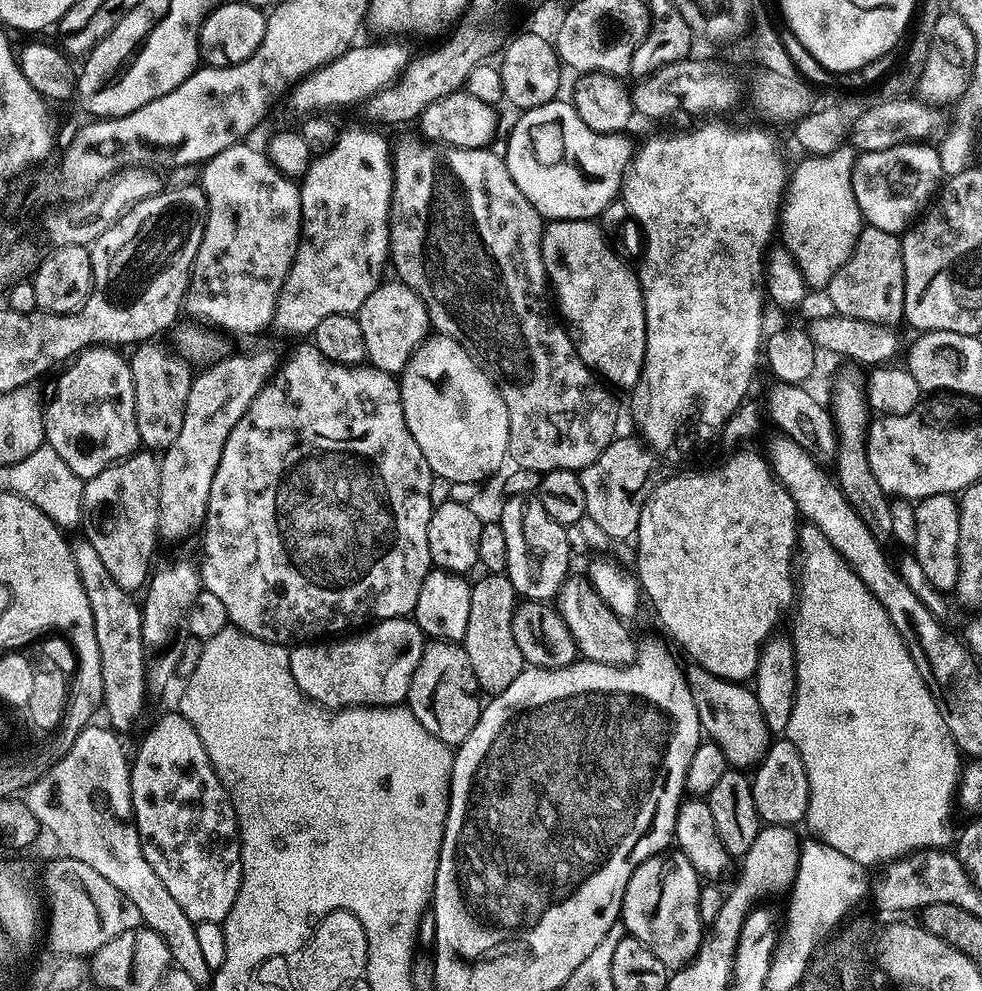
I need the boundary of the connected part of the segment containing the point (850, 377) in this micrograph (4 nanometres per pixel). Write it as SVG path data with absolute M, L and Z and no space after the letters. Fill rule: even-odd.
M848 367L847 376L840 377L834 384L830 411L837 435L837 465L840 464L838 485L849 503L858 510L870 510L869 519L882 528L889 529L889 510L891 503L887 493L884 493L869 469L867 453L867 432L870 423L870 409L865 389L858 380L855 367ZM866 509L866 510L865 510ZM876 522L877 524L876 524Z

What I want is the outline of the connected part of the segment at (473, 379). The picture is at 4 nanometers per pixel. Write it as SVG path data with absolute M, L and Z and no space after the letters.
M429 335L408 359L408 365L399 373L398 383L406 426L410 434L414 434L418 450L422 450L426 462L439 479L441 476L449 485L470 483L476 486L499 470L508 456L506 402L502 402L502 394L498 394L491 378L476 365L474 358L470 358L463 344L454 342L454 338L449 336Z

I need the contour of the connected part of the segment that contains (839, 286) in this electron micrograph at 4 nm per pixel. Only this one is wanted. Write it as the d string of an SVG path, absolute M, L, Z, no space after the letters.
M861 227L856 249L834 278L830 278L826 289L835 315L885 326L896 326L904 320L904 263L900 241L899 235L886 230Z

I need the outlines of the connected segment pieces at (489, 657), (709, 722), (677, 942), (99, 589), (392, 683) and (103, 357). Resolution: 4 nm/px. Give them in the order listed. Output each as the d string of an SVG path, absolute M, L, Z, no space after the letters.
M484 574L480 581L472 584L472 593L470 594L470 622L466 622L466 634L462 641L462 647L470 658L470 666L474 670L474 678L480 684L485 693L495 694L506 690L514 678L524 671L526 661L522 650L518 650L518 642L514 642L514 630L512 629L512 619L516 613L518 603L518 593L516 587L508 581L504 574Z
M692 662L689 665L685 667L685 676L698 710L701 729L725 752L748 750L753 763L759 763L768 752L772 733L761 713L755 693L737 681L724 680L720 676L710 674L700 664Z
M665 850L659 856L651 856L639 864L624 891L622 923L625 929L637 936L669 969L675 970L687 964L700 948L701 887L701 877L687 857L679 850Z
M83 538L77 540L74 555L78 578L82 582L82 590L86 590L86 598L94 618L94 634L98 638L98 658L104 687L102 712L108 715L107 723L117 733L124 734L139 718L144 700L146 701L141 605L132 601L135 600L133 593L122 590L122 586L118 586L118 582L110 578L106 566L94 551L94 546L90 546L90 542Z
M415 619L381 620L359 634L352 634L347 638L337 640L340 641L332 645L324 644L328 642L300 642L288 653L294 682L298 682L298 686L309 700L315 700L317 704L328 710L365 706L396 706L407 701L410 678L422 658L426 643L425 634L418 627Z
M112 346L85 348L63 369L53 400L44 408L44 439L66 466L92 464L92 444L108 444L108 465L117 463L141 447L134 414L132 366Z

